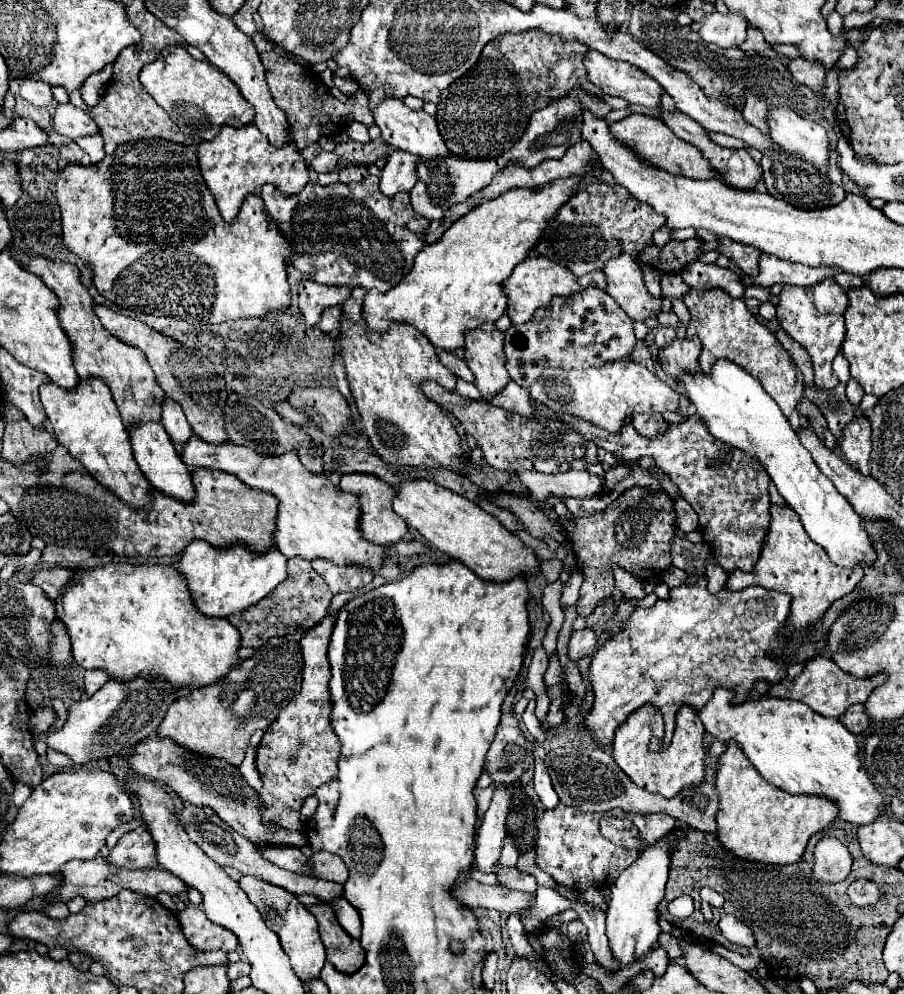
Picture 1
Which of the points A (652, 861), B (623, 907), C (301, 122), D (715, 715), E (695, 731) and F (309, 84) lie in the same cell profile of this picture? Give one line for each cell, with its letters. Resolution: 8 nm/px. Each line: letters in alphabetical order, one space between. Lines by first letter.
A B
C F
D
E

